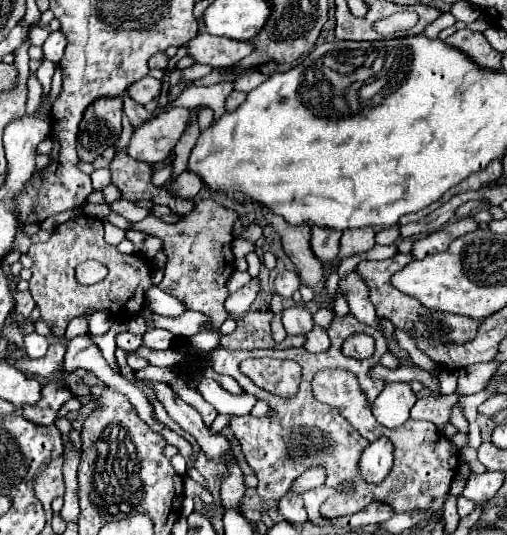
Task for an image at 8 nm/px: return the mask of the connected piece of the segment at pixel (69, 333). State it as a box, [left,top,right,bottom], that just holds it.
[66,312,90,340]

